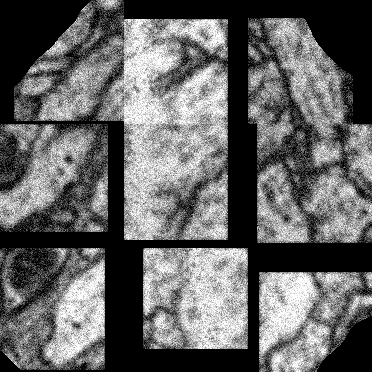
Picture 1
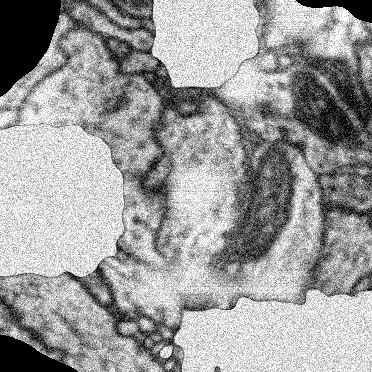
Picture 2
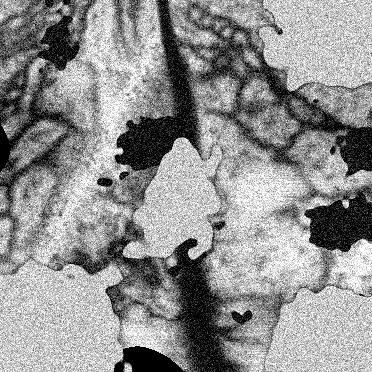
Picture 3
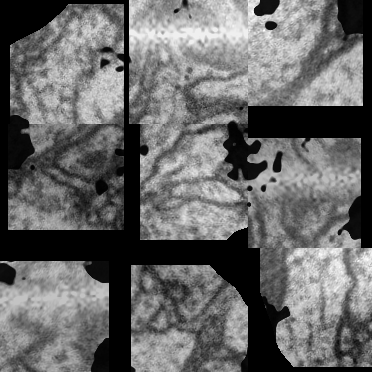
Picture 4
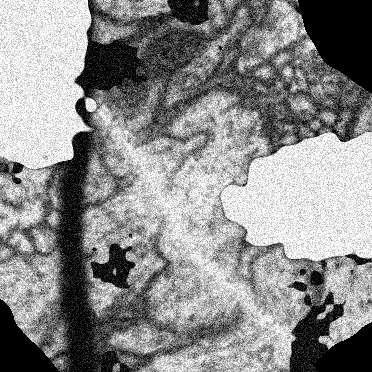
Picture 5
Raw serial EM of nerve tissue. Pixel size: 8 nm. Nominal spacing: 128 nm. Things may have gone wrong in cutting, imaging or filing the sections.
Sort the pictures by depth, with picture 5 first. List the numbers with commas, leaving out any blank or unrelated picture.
5, 3, 2, 1, 4

